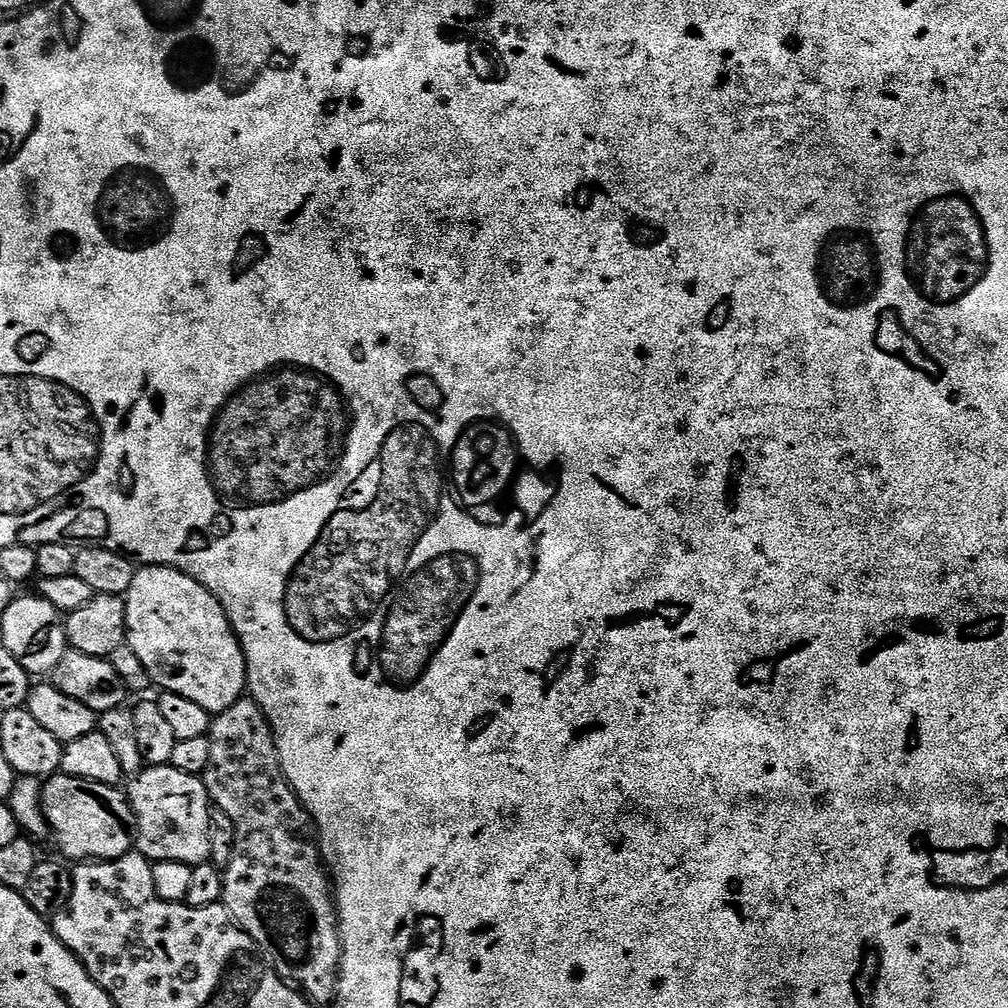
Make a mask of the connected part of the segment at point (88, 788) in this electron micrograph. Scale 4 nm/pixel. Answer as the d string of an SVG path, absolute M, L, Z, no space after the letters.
M57 774L43 781L40 797L51 835L56 835L61 857L72 862L116 860L133 851L136 815L127 795L119 787Z

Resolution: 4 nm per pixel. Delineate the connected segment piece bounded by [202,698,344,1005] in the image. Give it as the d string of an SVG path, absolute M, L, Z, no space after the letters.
M241 698L225 712L215 713L207 738L210 742L210 762L202 779L209 801L221 808L230 822L234 822L236 839L232 860L224 872L222 903L241 928L248 931L250 938L254 938L261 949L271 953L271 963L285 980L299 986L304 995L317 1005L331 1005L340 986L340 959L344 954L334 885L320 853L312 816L304 809L304 803L297 798L296 791L280 768L270 722L256 700Z

